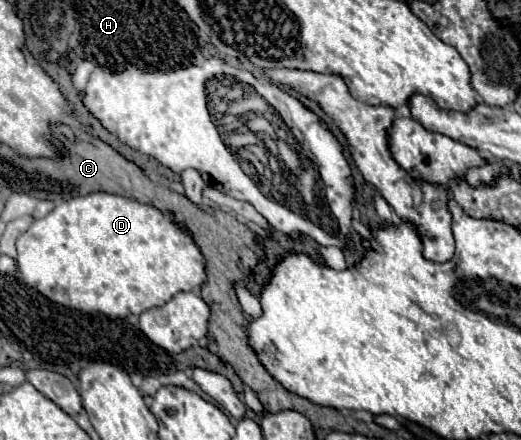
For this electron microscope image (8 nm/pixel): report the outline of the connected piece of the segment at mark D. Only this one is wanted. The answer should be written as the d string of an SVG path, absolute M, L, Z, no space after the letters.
M111 193L73 197L57 205L47 217L33 221L17 239L17 267L25 283L47 299L83 313L103 313L113 319L161 307L175 293L197 291L205 283L205 259L199 247L185 229L173 223L169 213Z

